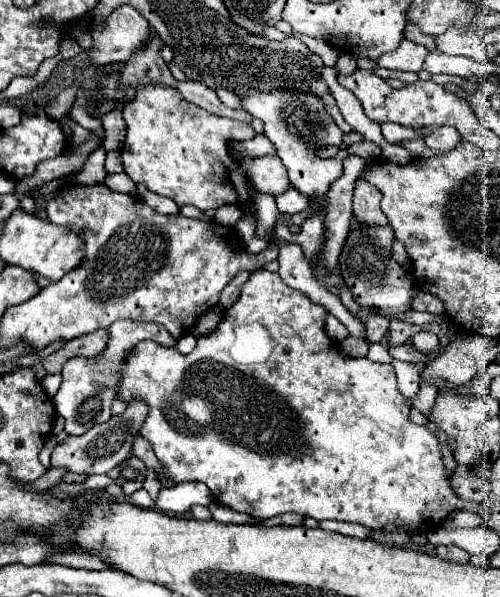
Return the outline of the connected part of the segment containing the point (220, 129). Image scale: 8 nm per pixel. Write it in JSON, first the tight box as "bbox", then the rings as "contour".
{"bbox":[122,84,290,210],"contour":[[[164,84],[140,86],[136,92],[136,100],[132,104],[124,106],[124,120],[128,126],[124,148],[122,148],[124,172],[136,184],[142,182],[150,192],[168,196],[178,206],[192,204],[200,210],[208,210],[208,208],[216,210],[218,204],[246,204],[250,200],[250,188],[278,196],[290,186],[288,172],[286,172],[282,160],[278,160],[278,156],[240,158],[240,160],[230,156],[228,142],[254,138],[256,132],[252,130],[252,126],[206,112],[204,108],[198,108],[196,104],[190,104],[188,100],[180,98],[180,92],[176,92],[176,88],[172,88],[172,86],[164,86]]]}

